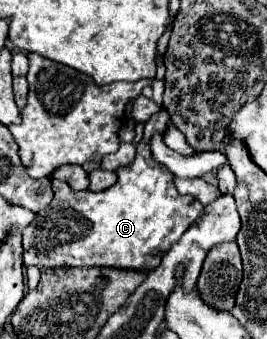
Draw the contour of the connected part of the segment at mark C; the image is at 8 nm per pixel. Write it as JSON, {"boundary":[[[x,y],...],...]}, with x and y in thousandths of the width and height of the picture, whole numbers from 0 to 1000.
{"boundary":[[[599,324],[539,372],[539,407],[509,431],[509,466],[487,490],[434,501],[434,543],[404,560],[277,566],[247,537],[195,531],[202,590],[187,608],[90,673],[82,761],[90,785],[165,791],[307,791],[307,785],[427,785],[457,796],[569,802],[599,779],[599,755],[734,655],[764,608],[727,578],[674,578],[644,543],[652,513],[569,472],[569,389],[614,389],[629,330]]]}

